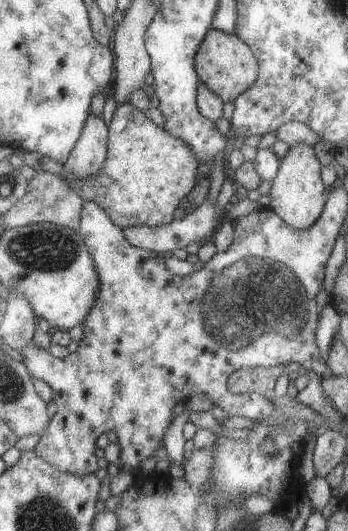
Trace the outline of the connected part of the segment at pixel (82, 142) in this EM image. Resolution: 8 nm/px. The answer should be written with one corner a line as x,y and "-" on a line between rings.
92,113
87,115
80,135
78,136
78,141
76,141
66,161
63,163
66,170
72,171
73,177
88,179
88,177
92,177
92,175
96,175
96,173
100,171
100,165
104,163
104,157
106,157
107,131
108,126
106,126
106,123
102,120
102,116
97,116

